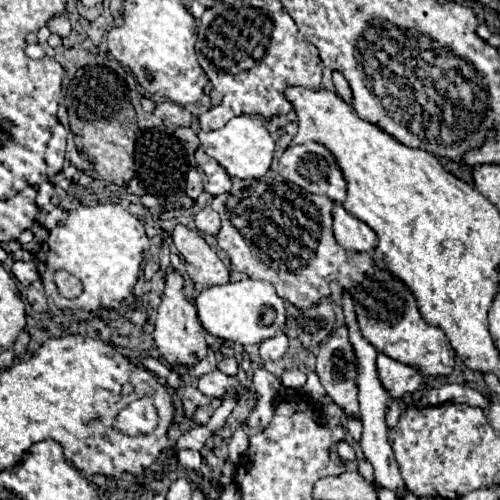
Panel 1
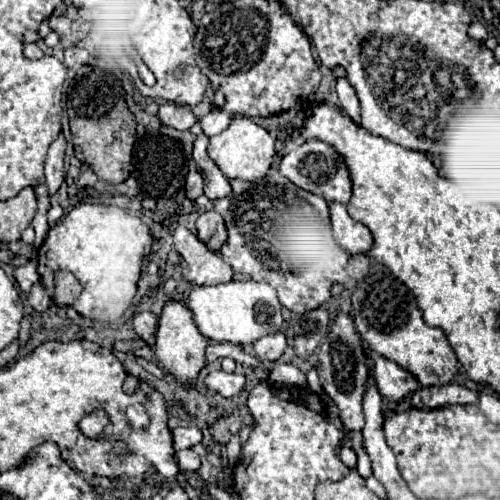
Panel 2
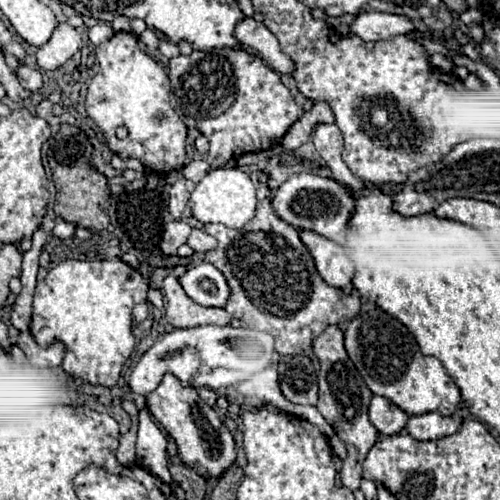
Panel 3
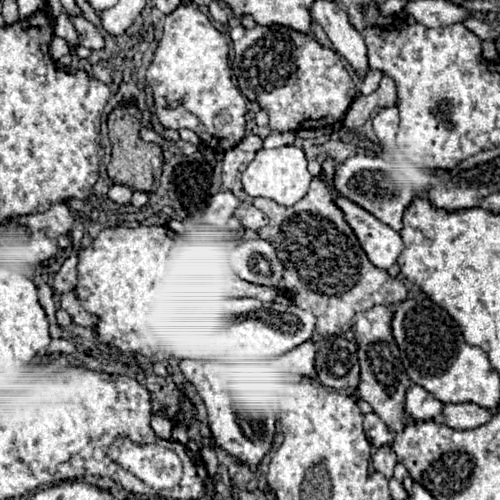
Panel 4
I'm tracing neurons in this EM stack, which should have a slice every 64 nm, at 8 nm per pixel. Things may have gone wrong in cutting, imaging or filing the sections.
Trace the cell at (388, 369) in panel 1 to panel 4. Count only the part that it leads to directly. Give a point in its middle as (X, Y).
(422, 405)

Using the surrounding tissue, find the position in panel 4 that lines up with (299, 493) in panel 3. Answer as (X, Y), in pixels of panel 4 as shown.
(331, 471)

